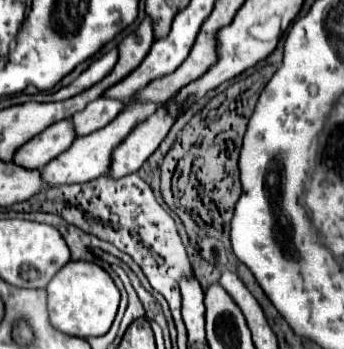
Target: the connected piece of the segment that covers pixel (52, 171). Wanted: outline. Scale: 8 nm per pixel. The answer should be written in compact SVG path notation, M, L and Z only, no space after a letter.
M129 103L125 107L125 111L121 111L121 115L117 115L117 119L113 119L113 123L109 123L107 127L101 127L85 137L77 137L71 147L67 151L63 151L61 155L57 155L53 161L49 161L43 169L41 169L41 179L47 187L55 187L55 185L65 185L65 183L87 183L91 179L97 179L101 175L105 175L109 171L109 163L111 163L111 153L117 147L117 143L121 143L129 131L141 123L143 119L147 119L155 109L159 107L159 103Z

